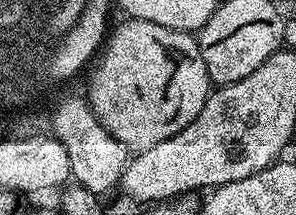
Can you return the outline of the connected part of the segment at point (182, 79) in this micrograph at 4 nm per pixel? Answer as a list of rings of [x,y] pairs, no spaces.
[[[126,19],[123,25],[115,29],[113,26],[101,46],[97,61],[98,66],[90,73],[90,110],[96,119],[100,119],[102,126],[130,151],[156,147],[156,143],[164,143],[164,139],[184,131],[184,127],[200,115],[212,92],[212,82],[204,67],[197,40],[189,32],[160,27],[160,23]]]

